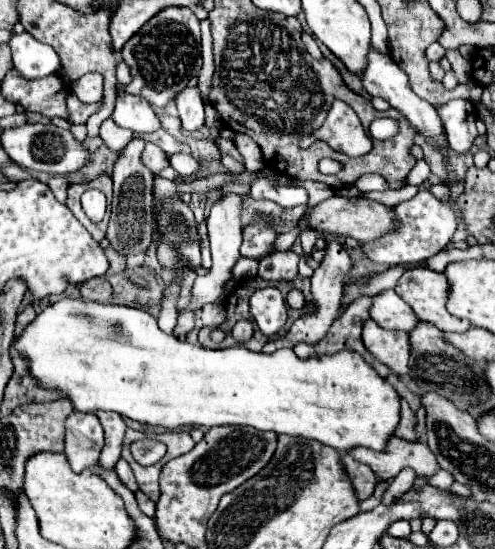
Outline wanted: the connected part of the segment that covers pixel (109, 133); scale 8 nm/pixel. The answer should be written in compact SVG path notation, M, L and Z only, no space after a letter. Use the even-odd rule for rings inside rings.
M106 119L100 127L100 137L110 147L110 151L120 153L134 139L134 133L118 127L116 123L112 123L112 119Z

